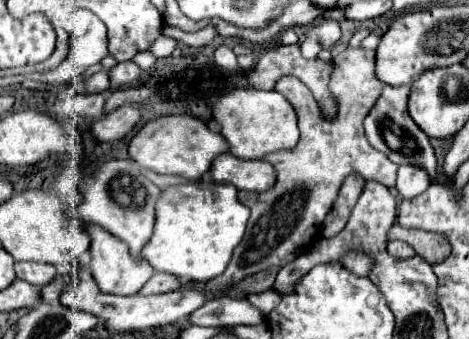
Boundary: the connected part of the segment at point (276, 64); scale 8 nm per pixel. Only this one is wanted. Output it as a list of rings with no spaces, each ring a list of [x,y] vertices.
[[[279,45],[275,49],[271,49],[269,53],[261,55],[261,59],[257,61],[255,67],[251,69],[241,69],[241,73],[247,75],[249,83],[255,87],[255,89],[275,89],[275,83],[285,77],[285,75],[293,75],[297,77],[299,81],[303,81],[313,95],[317,95],[317,101],[321,101],[323,105],[323,111],[329,115],[329,113],[335,113],[335,99],[327,87],[329,83],[329,77],[331,77],[331,71],[333,71],[333,65],[329,61],[323,61],[323,59],[305,59],[301,57],[301,51],[299,51],[299,45]]]

